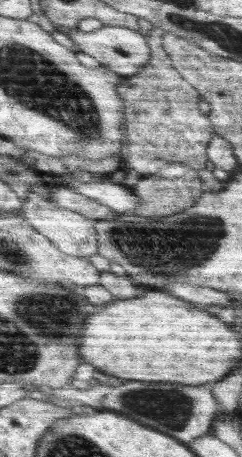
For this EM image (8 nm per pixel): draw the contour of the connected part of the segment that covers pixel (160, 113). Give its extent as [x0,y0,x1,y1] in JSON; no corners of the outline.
[118,25,214,175]

